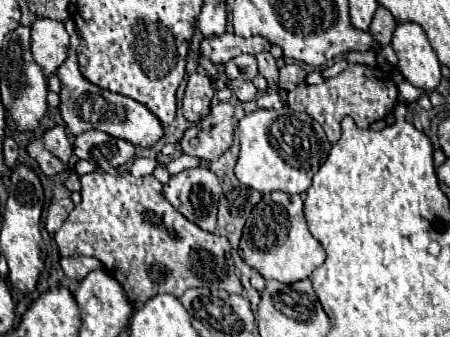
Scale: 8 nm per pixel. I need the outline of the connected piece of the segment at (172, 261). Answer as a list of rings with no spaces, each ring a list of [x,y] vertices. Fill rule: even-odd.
[[[96,170],[80,176],[80,184],[82,202],[74,206],[62,228],[54,234],[58,250],[62,256],[98,258],[104,270],[110,272],[124,286],[124,292],[134,310],[142,308],[156,294],[172,294],[178,298],[188,288],[198,286],[222,288],[228,294],[242,294],[242,284],[230,256],[230,242],[224,236],[198,228],[194,222],[186,220],[176,208],[172,208],[172,204],[162,194],[162,184],[154,176],[136,178],[130,172],[112,176]]]

